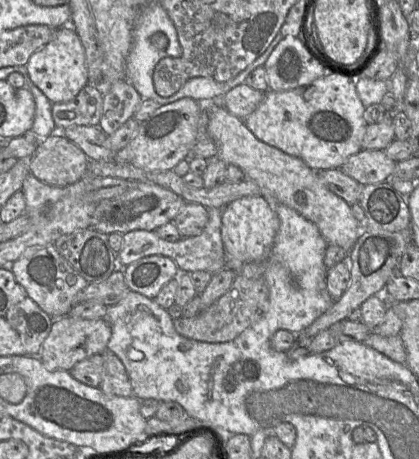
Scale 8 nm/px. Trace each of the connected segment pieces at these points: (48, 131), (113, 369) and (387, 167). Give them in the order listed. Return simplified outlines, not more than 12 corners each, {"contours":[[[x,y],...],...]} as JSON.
{"contours":[[[26,65],[14,66],[36,102],[32,133],[41,140],[56,132],[53,103],[31,80]],[[109,350],[99,388],[108,395],[133,396],[121,360]],[[362,149],[339,169],[360,185],[389,181],[396,163]]]}

